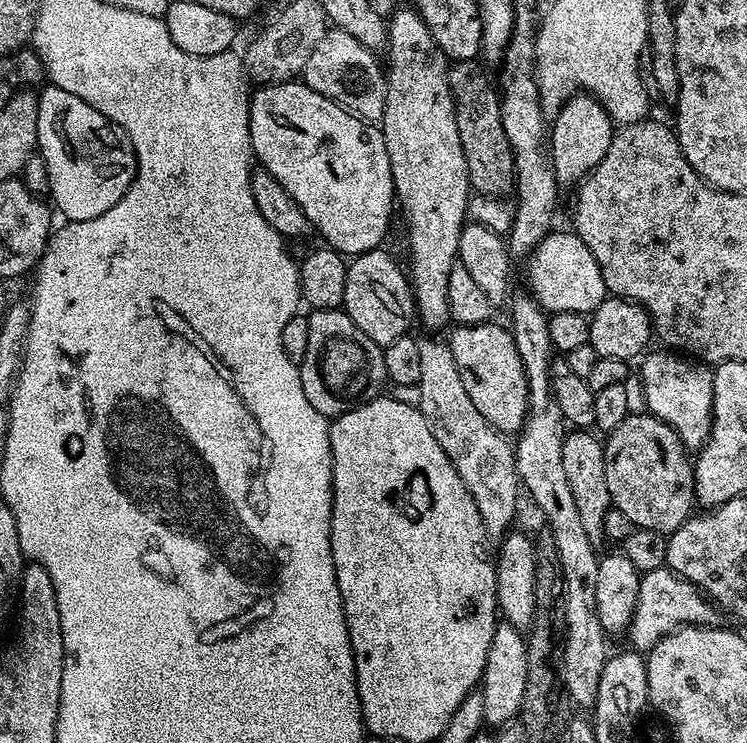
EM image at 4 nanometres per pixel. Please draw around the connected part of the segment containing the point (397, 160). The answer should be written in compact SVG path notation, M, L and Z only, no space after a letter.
M411 6L397 7L386 20L388 26L388 64L386 60L386 106L382 131L386 154L390 154L392 187L398 208L404 211L408 223L408 266L414 312L428 328L444 328L450 324L446 289L450 286L450 270L458 263L456 251L458 238L466 223L470 187L467 178L465 155L459 142L455 106L448 85L450 61L436 43L426 22Z

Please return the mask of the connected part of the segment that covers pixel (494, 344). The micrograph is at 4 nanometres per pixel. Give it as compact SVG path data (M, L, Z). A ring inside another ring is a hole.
M496 323L457 327L447 346L458 366L462 386L466 386L466 394L470 394L470 402L478 406L478 414L482 414L482 418L486 418L486 422L493 424L500 432L516 434L528 417L528 379L522 370L511 331L505 325L503 328Z

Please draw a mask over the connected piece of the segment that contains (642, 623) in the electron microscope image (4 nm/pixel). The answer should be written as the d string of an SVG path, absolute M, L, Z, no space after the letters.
M665 566L641 575L636 608L627 625L626 637L635 651L647 654L667 632L676 631L678 626L712 626L717 623L716 616L717 609L699 588Z

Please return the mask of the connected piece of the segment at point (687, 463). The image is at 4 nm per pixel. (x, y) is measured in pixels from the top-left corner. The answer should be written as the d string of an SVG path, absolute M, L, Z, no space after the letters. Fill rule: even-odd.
M629 414L614 431L607 433L603 445L606 490L612 499L611 507L622 510L636 528L671 534L693 515L696 496L694 464L673 428L651 414Z

